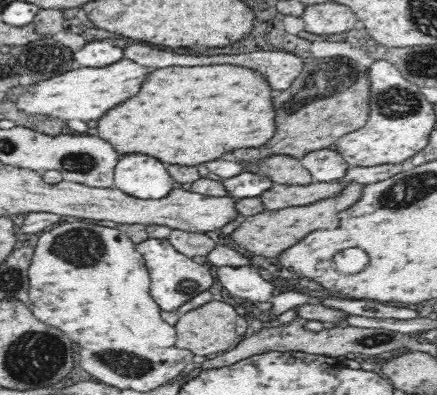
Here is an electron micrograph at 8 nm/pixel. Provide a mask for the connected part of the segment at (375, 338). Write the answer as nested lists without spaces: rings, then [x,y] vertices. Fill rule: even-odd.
[[[295,317],[288,326],[281,328],[266,328],[263,327],[259,332],[242,338],[237,346],[229,349],[225,352],[218,353],[215,356],[210,356],[201,365],[203,370],[207,368],[221,368],[224,366],[231,366],[232,364],[238,363],[240,360],[249,358],[259,353],[269,351],[299,351],[306,352],[307,354],[318,354],[330,357],[339,357],[353,352],[353,354],[360,354],[367,357],[369,360],[376,360],[381,356],[387,356],[387,350],[394,350],[395,353],[399,353],[399,346],[403,344],[405,346],[405,340],[409,340],[411,337],[420,340],[419,335],[413,336],[411,333],[401,333],[385,328],[362,328],[355,327],[352,325],[344,326],[326,326],[321,332],[313,333],[309,329],[304,330],[301,328],[303,320],[299,317]]]

